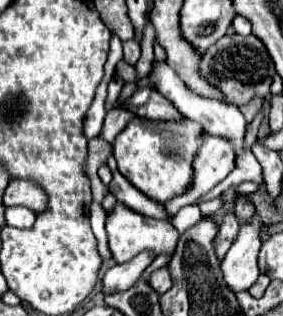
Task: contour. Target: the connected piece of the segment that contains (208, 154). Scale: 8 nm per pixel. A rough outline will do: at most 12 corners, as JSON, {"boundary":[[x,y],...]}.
{"boundary":[[207,137],[195,159],[193,187],[171,199],[167,215],[195,203],[235,167],[233,143]]}

